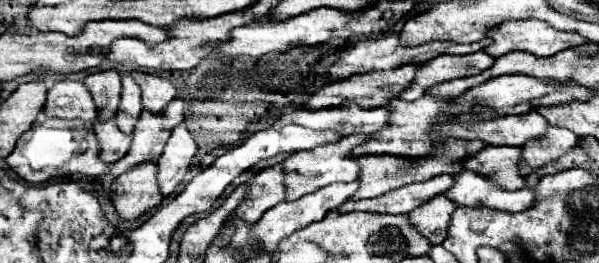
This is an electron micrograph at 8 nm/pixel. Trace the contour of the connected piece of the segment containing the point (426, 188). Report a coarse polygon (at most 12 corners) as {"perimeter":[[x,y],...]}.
{"perimeter":[[449,174],[401,186],[371,200],[349,200],[337,212],[407,214],[453,186]]}

